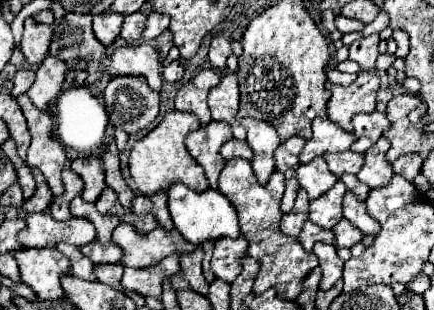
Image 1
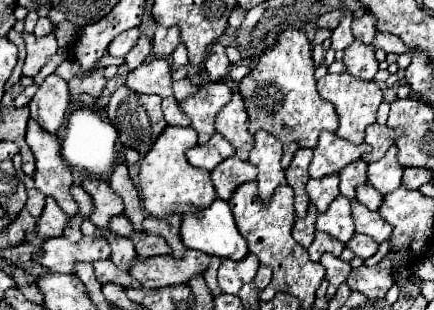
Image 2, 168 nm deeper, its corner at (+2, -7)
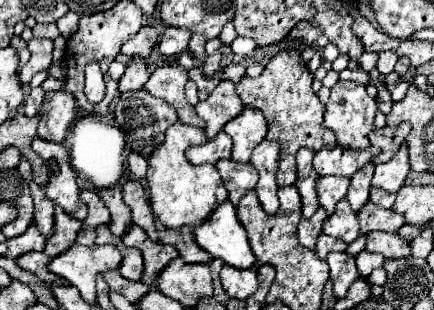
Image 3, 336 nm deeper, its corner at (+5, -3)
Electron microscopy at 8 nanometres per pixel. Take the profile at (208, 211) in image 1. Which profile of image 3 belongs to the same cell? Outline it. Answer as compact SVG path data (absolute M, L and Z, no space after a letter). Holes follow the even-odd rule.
M228 200L218 204L216 210L194 228L194 240L210 256L220 258L228 266L244 270L256 264L246 230Z

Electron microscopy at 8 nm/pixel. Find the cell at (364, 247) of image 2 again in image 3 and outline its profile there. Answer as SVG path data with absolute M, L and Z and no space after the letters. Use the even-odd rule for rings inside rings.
M368 232L366 252L380 252L384 258L404 258L410 256L410 242L388 232Z

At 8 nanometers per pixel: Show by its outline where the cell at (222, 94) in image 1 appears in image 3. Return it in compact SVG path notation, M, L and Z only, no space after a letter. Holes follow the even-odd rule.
M244 108L240 116L232 118L224 132L234 140L234 152L232 160L236 162L248 162L254 146L264 140L266 136L266 120L256 108Z

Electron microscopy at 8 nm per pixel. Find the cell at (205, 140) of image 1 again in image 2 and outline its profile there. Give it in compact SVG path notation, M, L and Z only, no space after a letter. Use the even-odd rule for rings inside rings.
M215 134L207 142L207 146L195 146L187 150L187 160L197 168L207 168L207 170L213 170L217 164L221 164L231 156L235 156L235 148L221 134Z

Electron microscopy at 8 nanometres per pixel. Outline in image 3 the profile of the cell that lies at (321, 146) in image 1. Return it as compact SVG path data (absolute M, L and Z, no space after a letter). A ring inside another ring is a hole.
M322 148L314 154L314 170L320 176L346 176L350 178L358 168L376 156L376 148L366 148L364 152L352 152L352 148Z

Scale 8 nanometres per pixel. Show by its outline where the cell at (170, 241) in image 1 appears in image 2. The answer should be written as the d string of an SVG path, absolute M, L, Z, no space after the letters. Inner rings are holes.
M187 250L183 260L175 260L173 256L153 256L151 260L135 260L135 268L131 268L131 276L141 282L143 288L165 288L165 286L179 286L187 284L193 276L203 274L209 268L211 258L203 252Z

